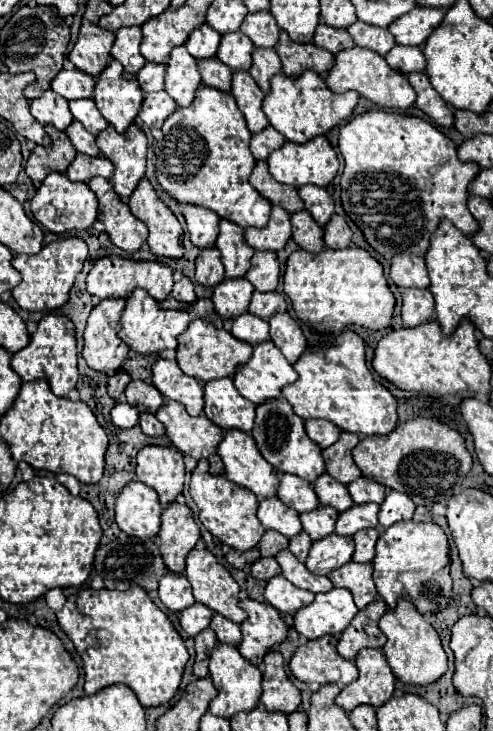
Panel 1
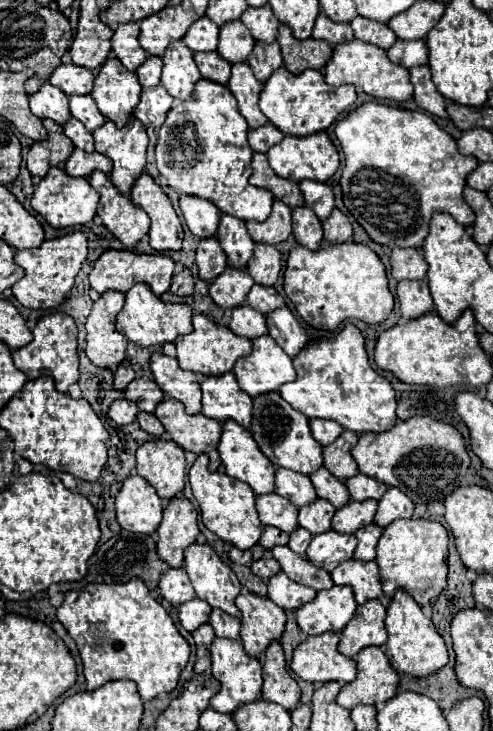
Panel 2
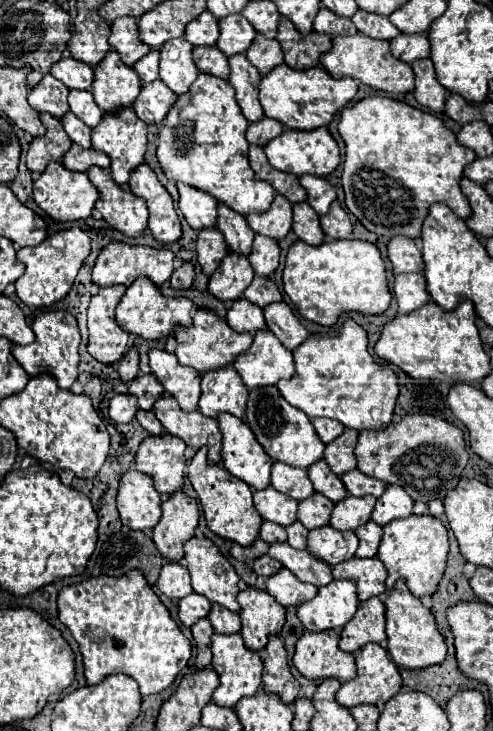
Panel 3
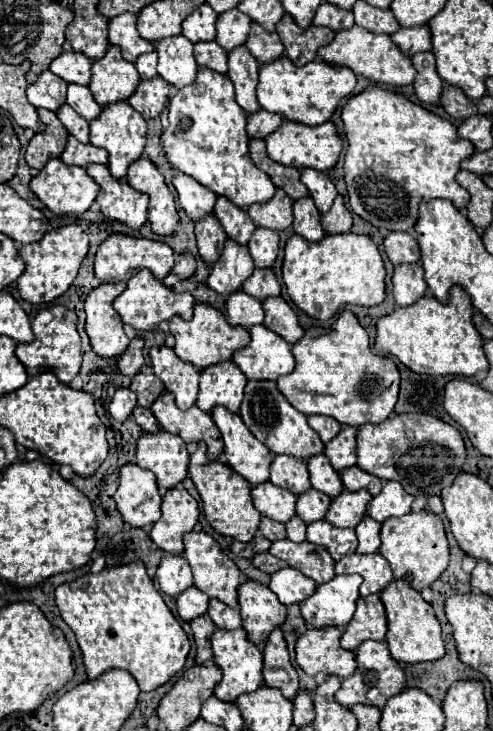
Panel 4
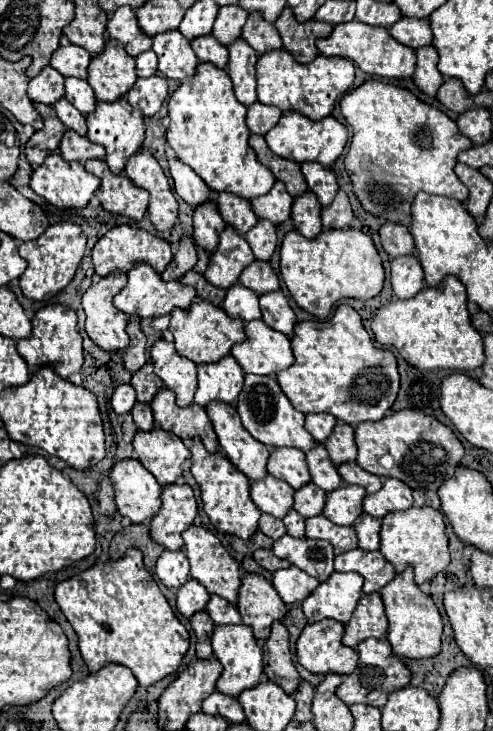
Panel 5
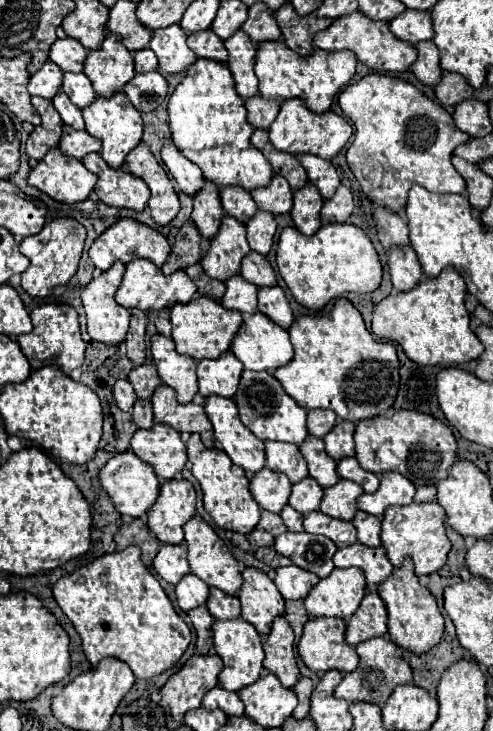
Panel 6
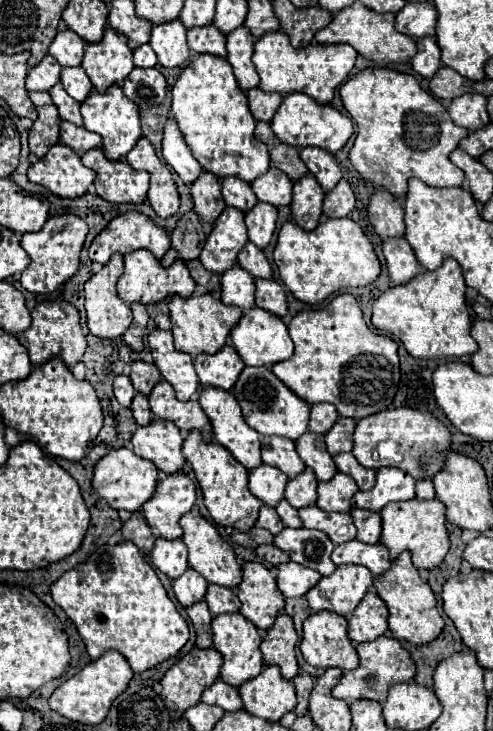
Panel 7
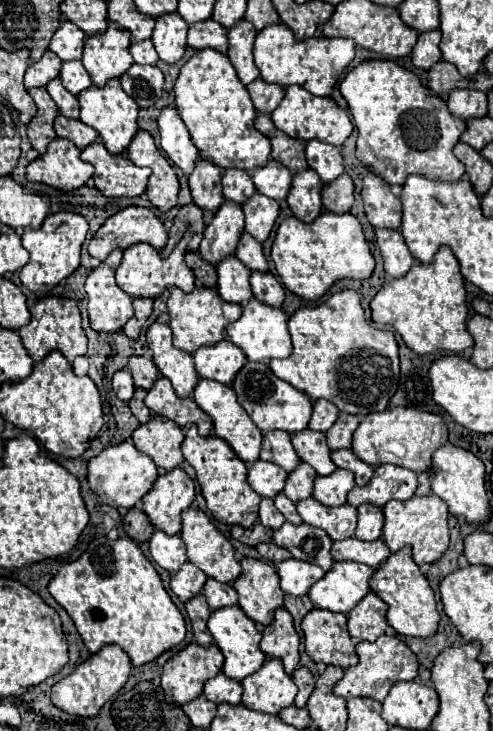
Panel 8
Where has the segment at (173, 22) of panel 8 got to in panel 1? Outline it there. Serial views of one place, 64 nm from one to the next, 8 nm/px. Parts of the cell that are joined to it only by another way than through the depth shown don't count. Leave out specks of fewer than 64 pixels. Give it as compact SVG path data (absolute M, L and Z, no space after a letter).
M184 46L174 48L166 66L166 92L178 102L178 106L184 108L192 104L198 86L200 72L196 60L188 56L188 50Z

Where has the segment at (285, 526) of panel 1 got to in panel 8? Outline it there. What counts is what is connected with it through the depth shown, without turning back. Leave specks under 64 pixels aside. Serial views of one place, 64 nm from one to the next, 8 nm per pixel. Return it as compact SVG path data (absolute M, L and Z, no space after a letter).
M258 460L248 468L248 482L252 490L256 490L256 494L260 494L262 498L274 498L276 494L280 494L286 476L288 474L280 466L264 460Z

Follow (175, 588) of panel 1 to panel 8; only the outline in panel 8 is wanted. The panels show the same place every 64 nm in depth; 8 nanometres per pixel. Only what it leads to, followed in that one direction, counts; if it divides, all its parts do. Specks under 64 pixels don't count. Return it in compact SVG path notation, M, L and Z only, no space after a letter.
M156 530L154 536L150 538L150 554L152 554L152 560L168 572L178 572L180 566L188 560L182 538L166 536L160 530Z

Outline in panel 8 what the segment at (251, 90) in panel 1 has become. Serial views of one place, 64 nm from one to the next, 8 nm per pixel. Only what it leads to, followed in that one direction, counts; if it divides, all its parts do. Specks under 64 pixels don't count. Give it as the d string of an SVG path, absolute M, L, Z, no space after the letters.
M240 20L234 28L228 30L228 58L236 68L238 78L244 86L260 76L252 58L254 38L256 38L256 30L246 20Z

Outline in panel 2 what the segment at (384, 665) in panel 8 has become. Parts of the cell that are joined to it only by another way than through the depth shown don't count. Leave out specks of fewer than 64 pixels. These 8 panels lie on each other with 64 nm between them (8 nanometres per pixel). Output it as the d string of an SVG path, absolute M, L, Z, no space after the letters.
M368 646L360 650L356 656L356 664L356 680L342 686L336 702L346 710L352 710L358 704L372 704L380 708L398 690L396 670L388 664L384 650L378 646Z

